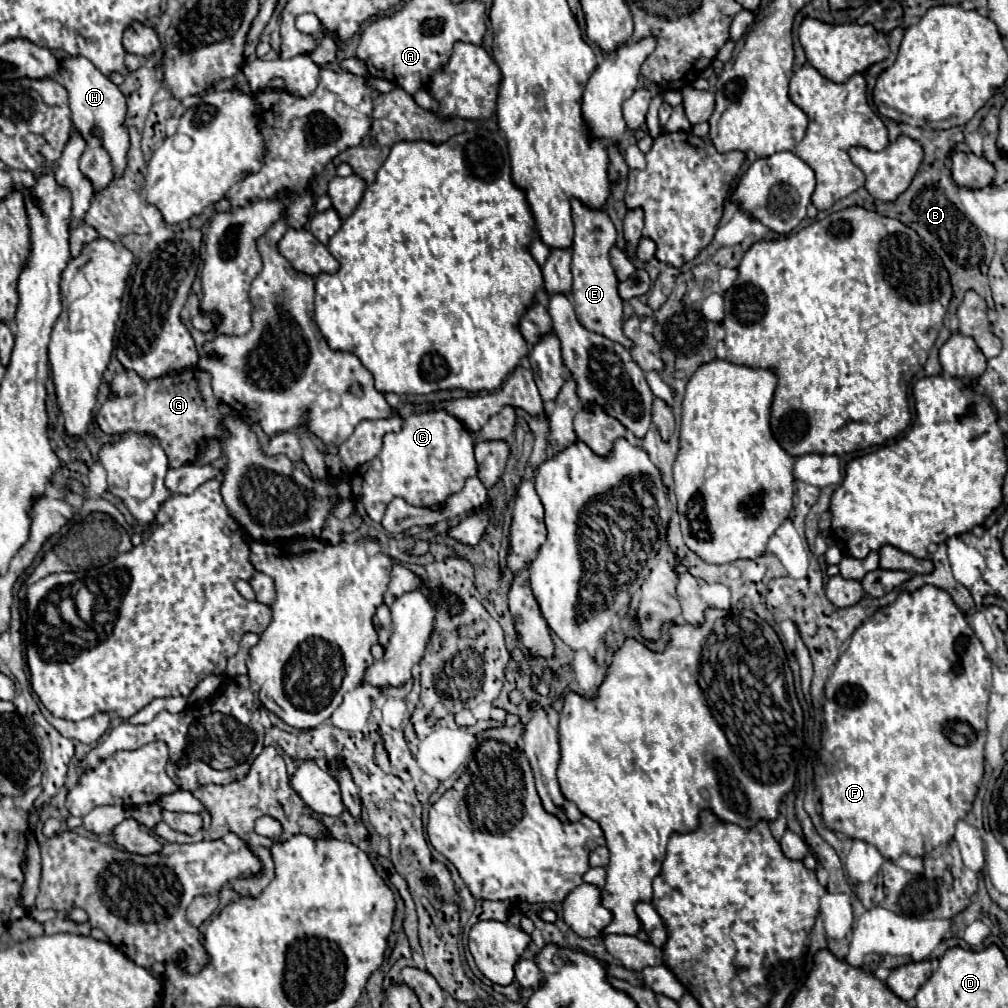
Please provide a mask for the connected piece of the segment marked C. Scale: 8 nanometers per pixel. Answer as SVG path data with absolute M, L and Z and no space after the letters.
M414 404L400 406L398 414L404 418L402 430L398 434L386 434L380 454L374 460L356 468L356 472L352 474L350 484L352 484L354 500L364 504L368 516L374 522L382 520L382 512L388 506L388 500L392 500L392 496L400 496L412 506L432 506L432 504L444 502L448 496L460 492L460 488L464 488L466 478L476 476L476 472L478 472L476 460L474 460L474 440L472 440L470 432L464 428L464 424L444 410L416 414L414 408L416 408Z

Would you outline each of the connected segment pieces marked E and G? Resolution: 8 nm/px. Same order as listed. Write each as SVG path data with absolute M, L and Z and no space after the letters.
M572 198L572 220L574 220L574 240L572 240L572 300L576 316L584 328L602 334L604 338L624 344L630 348L632 342L622 334L622 298L618 296L618 278L610 266L608 252L616 244L616 228L608 218L606 210L596 210L580 200Z
M198 368L184 370L176 376L162 376L156 380L142 380L132 370L122 370L110 384L110 396L98 412L98 426L102 432L116 436L126 432L148 434L158 438L170 468L192 464L200 452L200 444L206 438L222 438L226 432L220 426L220 418L212 414L218 402L212 400L210 376Z

